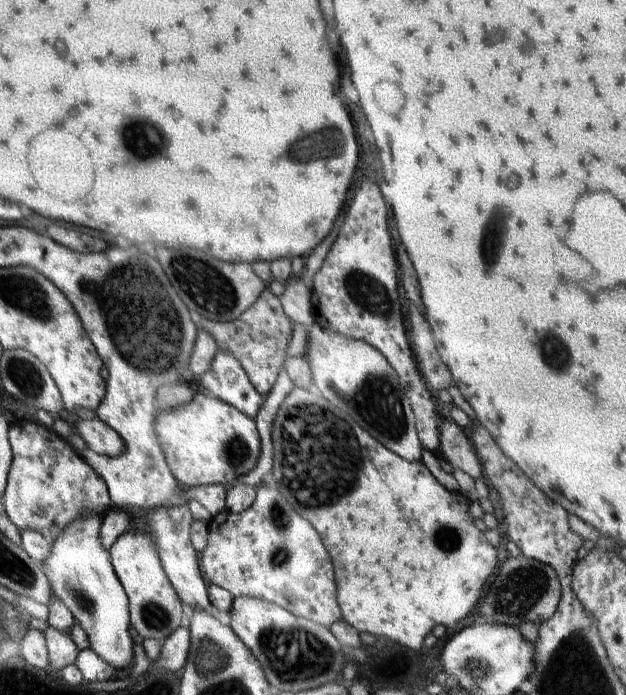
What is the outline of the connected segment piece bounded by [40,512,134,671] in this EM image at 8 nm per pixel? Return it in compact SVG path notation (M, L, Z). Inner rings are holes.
M84 512L80 518L68 522L66 528L50 542L50 552L40 568L52 588L52 596L68 606L70 614L90 641L90 648L112 664L118 671L134 662L134 640L130 636L130 611L128 597L120 584L110 555L100 544L103 515Z

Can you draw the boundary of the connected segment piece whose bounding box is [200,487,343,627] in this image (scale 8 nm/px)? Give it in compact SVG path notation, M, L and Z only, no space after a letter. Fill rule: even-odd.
M262 487L255 491L254 504L244 512L234 514L225 509L209 520L208 542L200 558L204 576L213 585L227 590L233 597L264 599L285 608L294 616L311 620L325 627L330 627L339 620L342 621L342 614L336 602L332 562L320 536L304 518L300 518L293 508L290 508L290 504L280 496L280 492Z

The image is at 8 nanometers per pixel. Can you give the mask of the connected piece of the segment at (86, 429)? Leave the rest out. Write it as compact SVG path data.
M97 417L92 420L79 419L75 427L86 445L94 452L110 458L116 458L124 452L124 441L119 434Z

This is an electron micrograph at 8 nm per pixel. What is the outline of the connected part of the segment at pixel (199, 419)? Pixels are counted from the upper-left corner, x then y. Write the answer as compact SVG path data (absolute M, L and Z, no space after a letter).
M196 389L194 398L178 408L160 410L156 414L154 432L158 444L164 453L164 460L182 488L201 485L222 485L236 482L240 476L246 476L258 462L261 453L261 442L254 420L234 408L231 404L206 396Z

